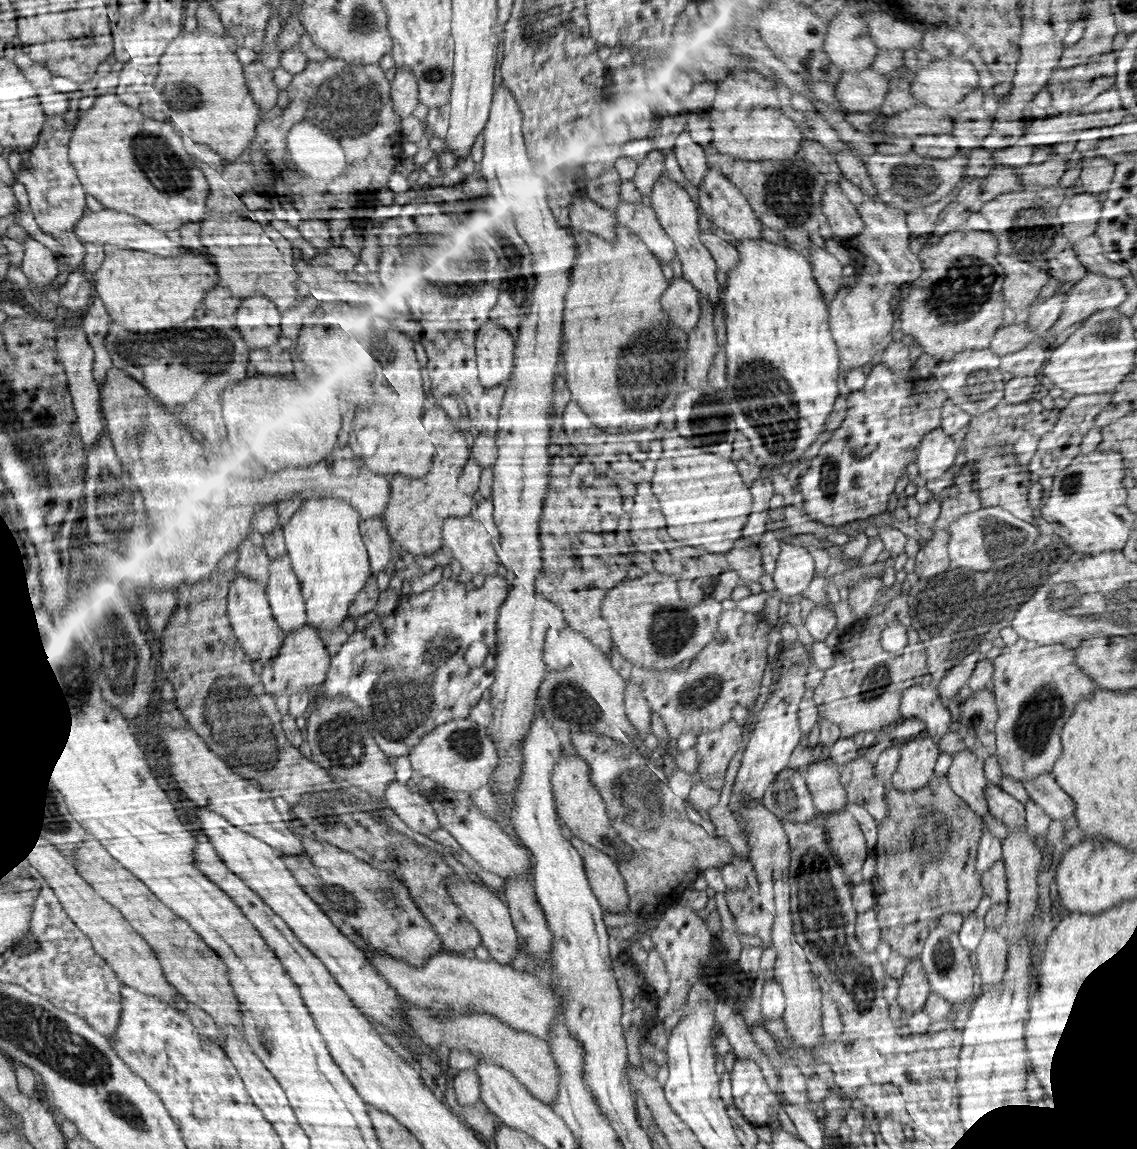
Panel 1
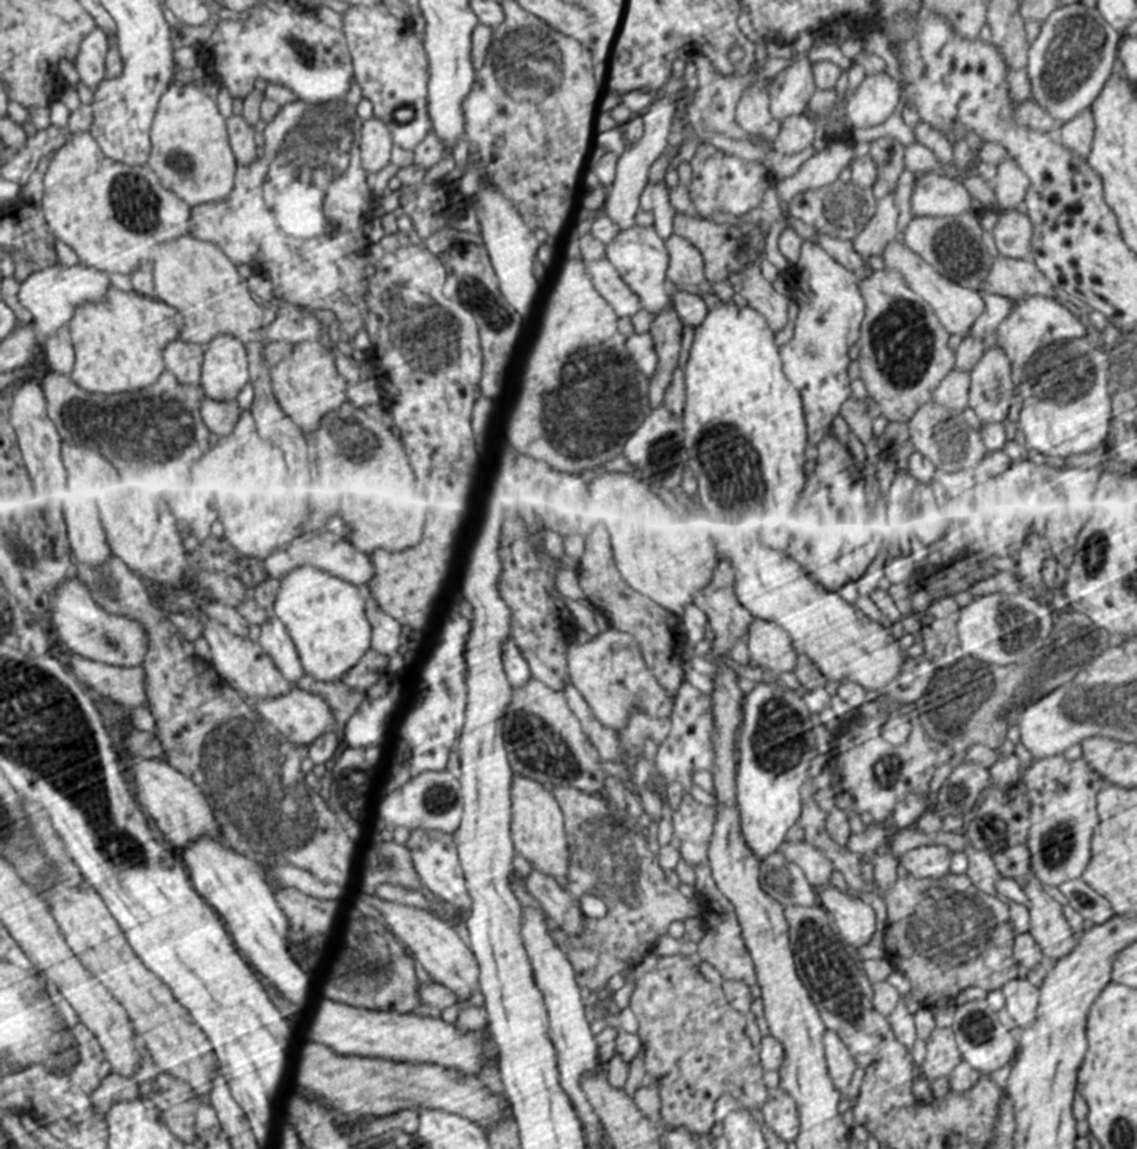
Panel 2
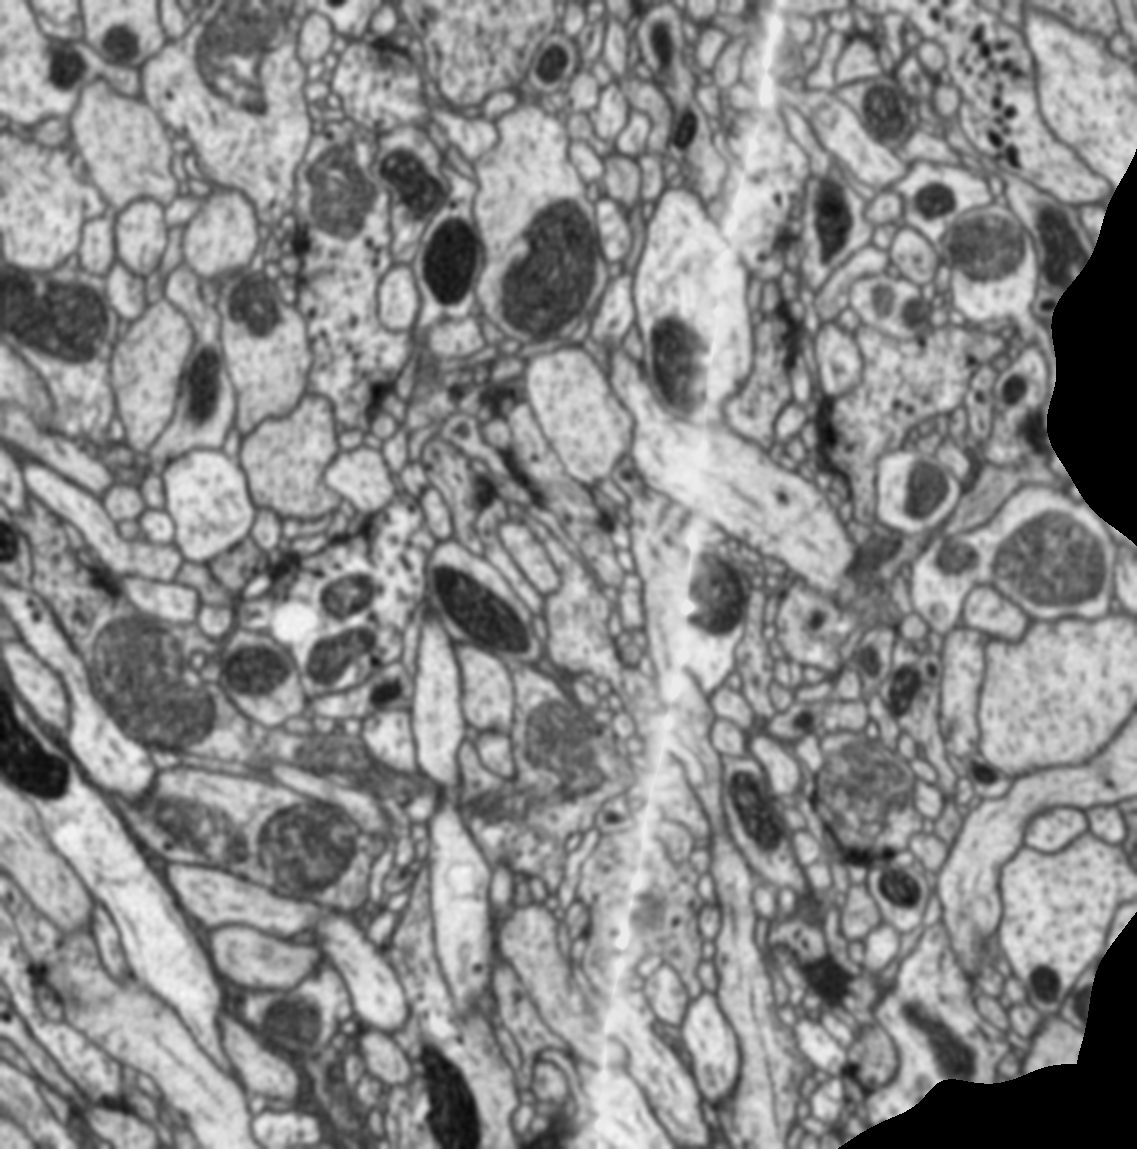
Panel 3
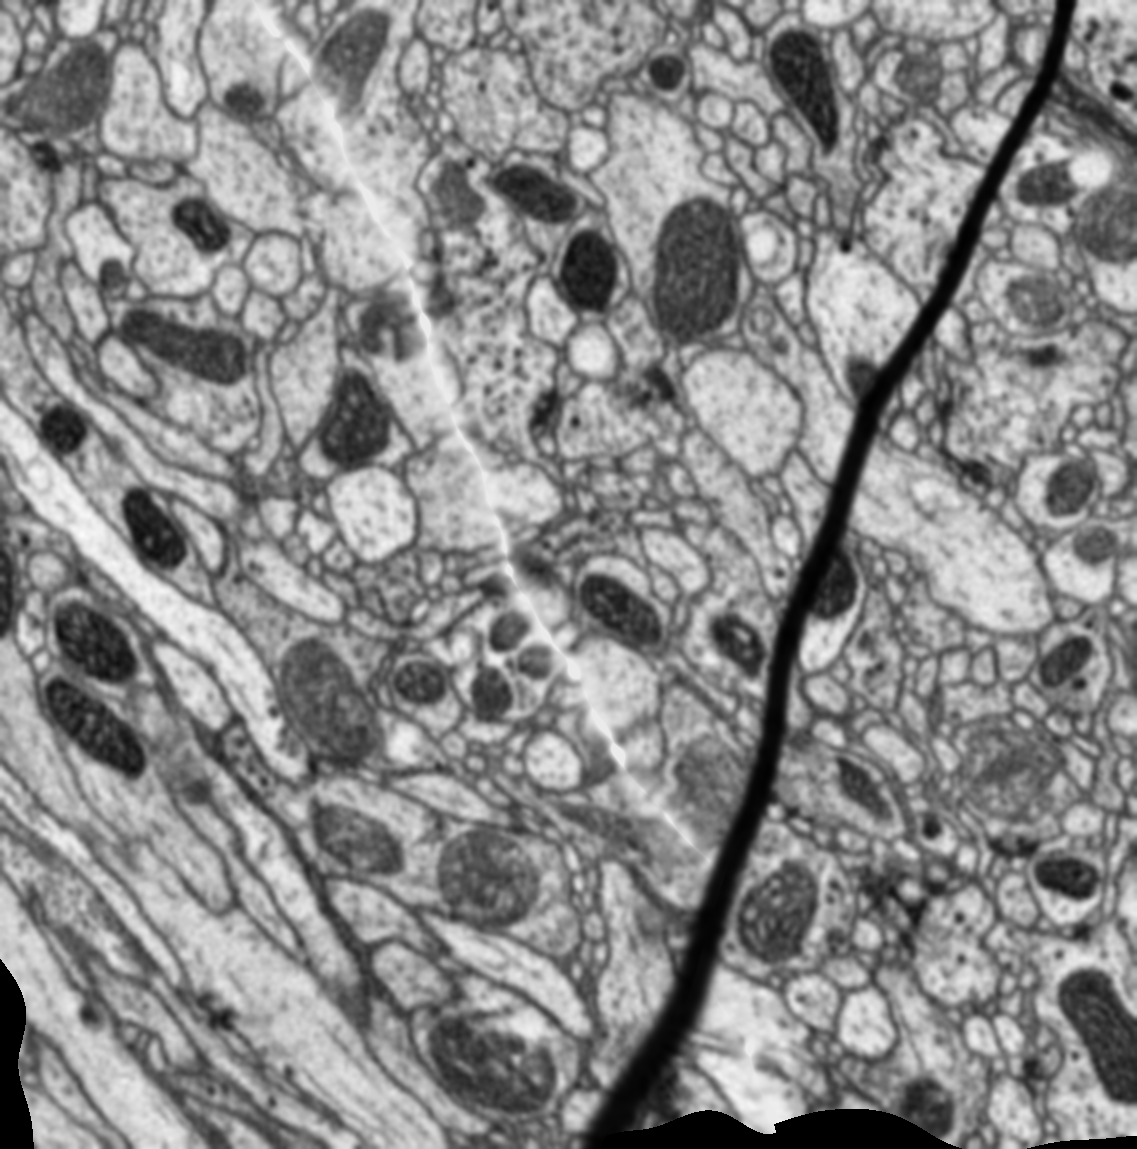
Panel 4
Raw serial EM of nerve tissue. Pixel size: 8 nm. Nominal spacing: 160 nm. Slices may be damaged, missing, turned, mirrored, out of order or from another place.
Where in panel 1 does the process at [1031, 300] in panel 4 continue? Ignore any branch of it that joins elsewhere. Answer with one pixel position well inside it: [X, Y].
[970, 375]

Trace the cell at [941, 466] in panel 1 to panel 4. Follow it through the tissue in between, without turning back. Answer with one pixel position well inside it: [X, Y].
[948, 326]

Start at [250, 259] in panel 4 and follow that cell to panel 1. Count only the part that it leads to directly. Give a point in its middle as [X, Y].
[256, 322]

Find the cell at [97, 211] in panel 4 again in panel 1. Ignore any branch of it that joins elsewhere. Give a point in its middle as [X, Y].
[110, 228]

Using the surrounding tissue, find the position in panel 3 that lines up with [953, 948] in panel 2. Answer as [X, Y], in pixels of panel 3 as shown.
[869, 810]

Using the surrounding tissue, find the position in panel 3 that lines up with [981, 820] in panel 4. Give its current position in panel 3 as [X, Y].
[837, 827]

